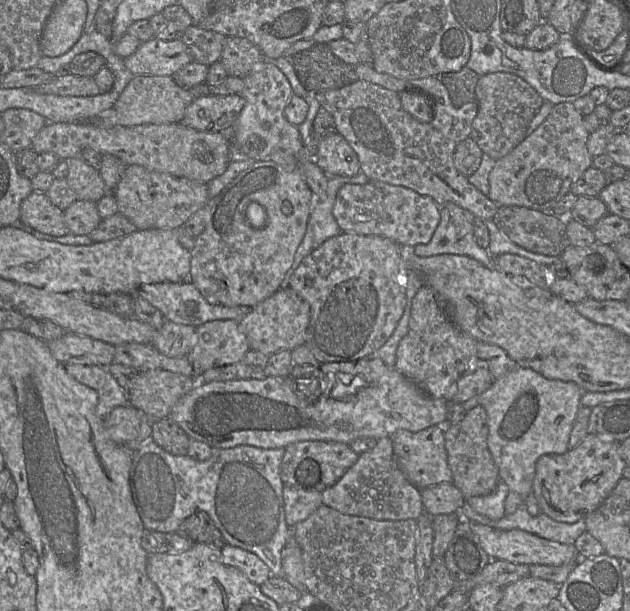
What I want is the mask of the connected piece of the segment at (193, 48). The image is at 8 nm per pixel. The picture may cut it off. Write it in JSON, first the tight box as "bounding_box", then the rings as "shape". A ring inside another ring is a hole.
{"bounding_box":[180,25,226,66],"shape":[[[191,25],[180,35],[193,57],[193,61],[209,66],[220,60],[226,36]]]}

